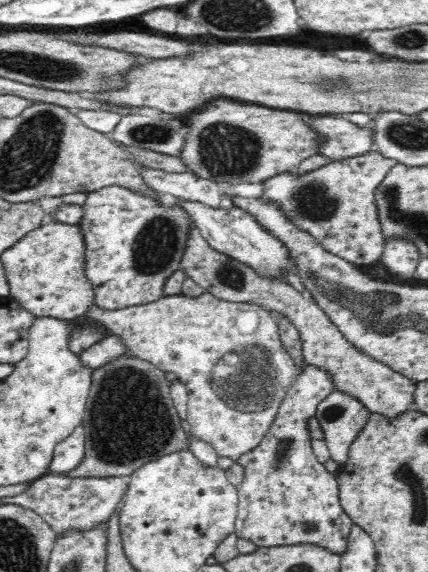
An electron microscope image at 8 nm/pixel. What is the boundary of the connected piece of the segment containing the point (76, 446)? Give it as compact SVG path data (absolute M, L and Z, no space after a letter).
M81 425L73 430L69 437L60 441L54 449L53 459L50 463L51 473L65 473L75 469L85 457L84 427Z

